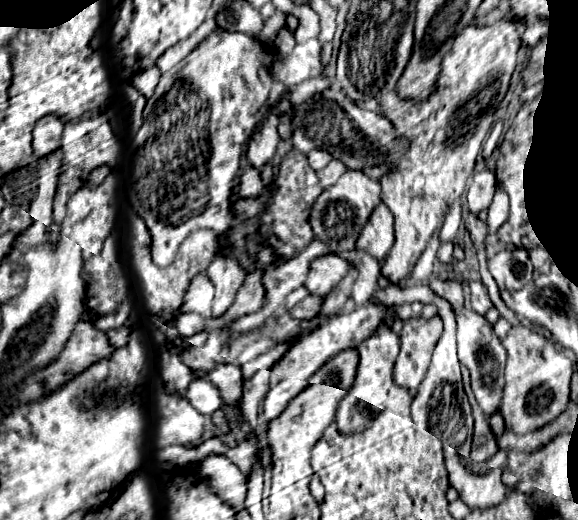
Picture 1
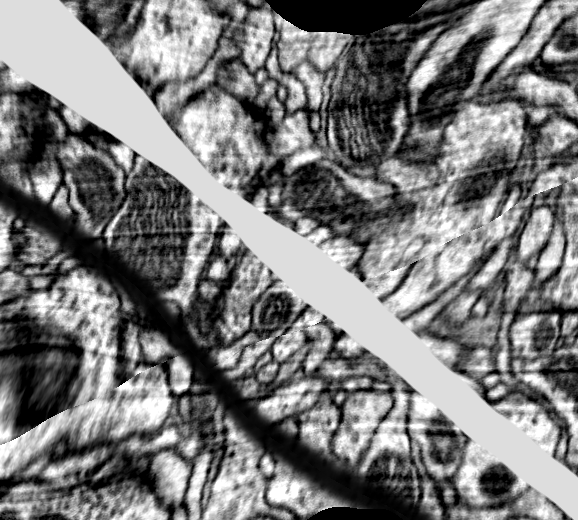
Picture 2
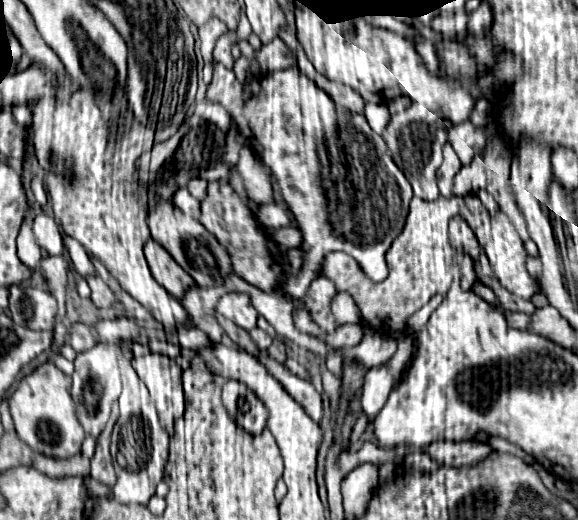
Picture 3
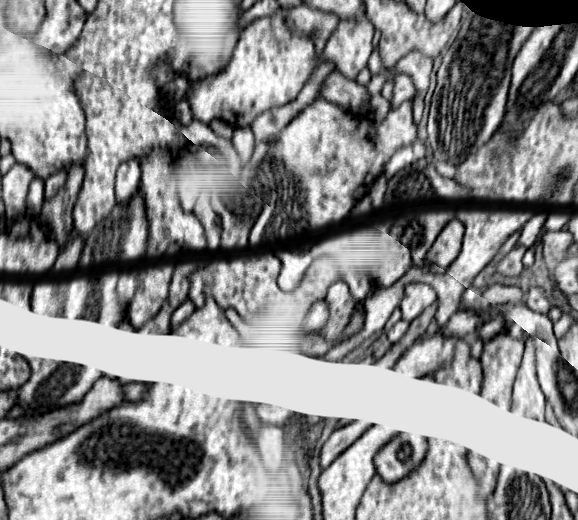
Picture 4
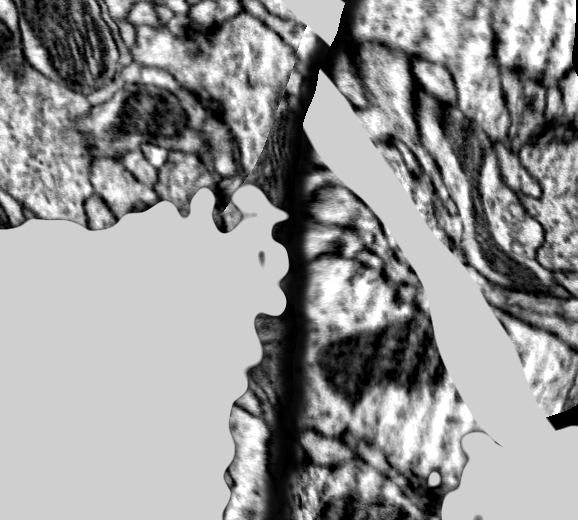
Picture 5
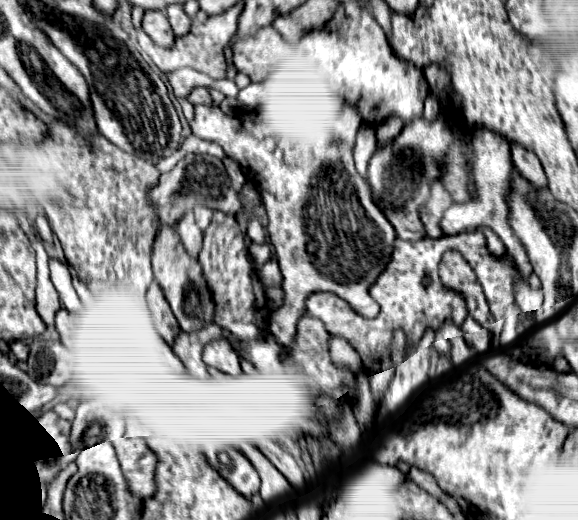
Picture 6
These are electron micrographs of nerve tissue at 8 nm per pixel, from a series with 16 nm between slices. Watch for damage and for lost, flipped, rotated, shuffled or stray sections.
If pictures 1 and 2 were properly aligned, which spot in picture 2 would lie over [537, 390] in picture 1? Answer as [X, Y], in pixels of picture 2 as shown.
[498, 472]

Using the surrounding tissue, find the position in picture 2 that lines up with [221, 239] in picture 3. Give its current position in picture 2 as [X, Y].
[255, 298]

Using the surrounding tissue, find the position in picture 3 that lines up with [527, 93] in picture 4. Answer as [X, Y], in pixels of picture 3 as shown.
[108, 78]

